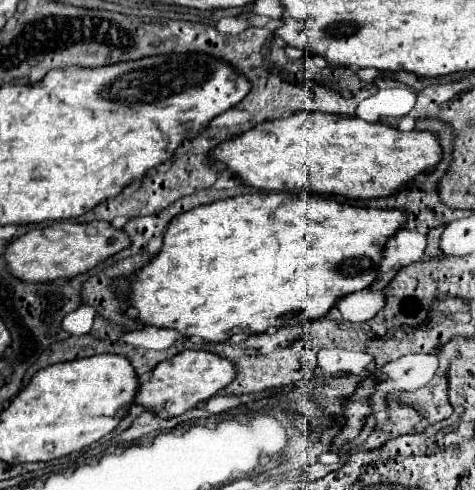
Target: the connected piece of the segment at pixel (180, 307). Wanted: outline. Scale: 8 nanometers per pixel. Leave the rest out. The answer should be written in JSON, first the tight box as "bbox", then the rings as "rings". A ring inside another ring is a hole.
{"bbox":[111,193,403,343],"rings":[[[311,193],[239,195],[201,205],[171,219],[161,251],[133,275],[113,279],[111,287],[117,297],[137,309],[137,323],[175,329],[183,337],[223,343],[235,333],[259,335],[269,327],[297,325],[327,315],[339,297],[361,291],[377,279],[383,247],[403,223],[403,211],[351,207]]]}

